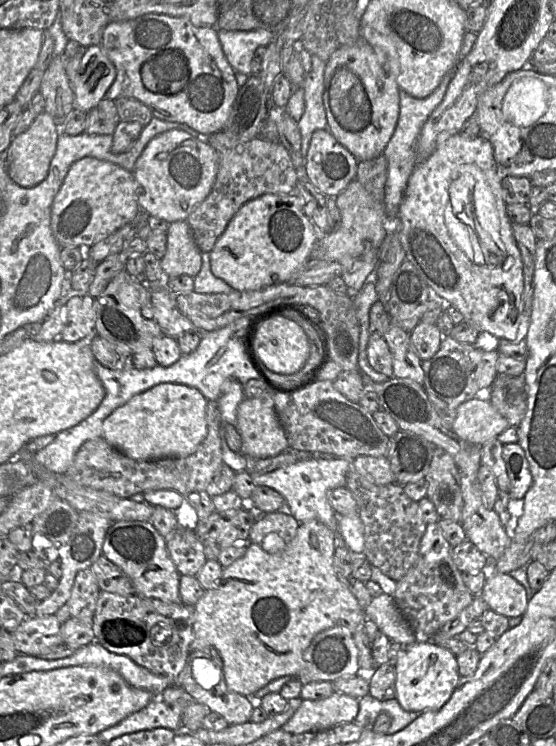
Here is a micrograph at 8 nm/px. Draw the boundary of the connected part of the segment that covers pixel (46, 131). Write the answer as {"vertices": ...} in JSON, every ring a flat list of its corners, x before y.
{"vertices":[[43,111,35,117,25,132,12,138,5,152,5,161,8,174,16,184,23,187,33,187,46,178,56,151,59,133,60,129,51,115]]}

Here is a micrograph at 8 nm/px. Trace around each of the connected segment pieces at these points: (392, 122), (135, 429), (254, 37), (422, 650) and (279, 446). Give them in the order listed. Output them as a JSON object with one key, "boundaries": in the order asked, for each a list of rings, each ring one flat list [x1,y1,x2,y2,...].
{"boundaries":[[[360,39,353,45,340,46,325,63,323,104,327,117,327,129,335,139,359,161,371,160,383,154,391,139,399,118,399,86,389,77,379,63,372,46]],[[160,383,131,397,103,422,102,437,134,460,183,458,193,454,207,436,208,400,195,387]],[[264,29,253,31,216,30,222,50,235,70,239,88,251,75,251,62,258,47,267,47,275,35]],[[418,639,404,646,395,663,395,699,404,710,422,713,442,708,451,698,461,675,458,673,456,655,433,641]],[[269,390,240,402,236,428,241,437,240,453,251,460,274,457,290,449]]]}

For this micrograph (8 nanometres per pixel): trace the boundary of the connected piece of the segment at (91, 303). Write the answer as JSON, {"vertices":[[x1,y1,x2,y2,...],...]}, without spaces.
{"vertices":[[89,294,72,295,65,305,67,318,59,339,77,342,95,330,96,298]]}

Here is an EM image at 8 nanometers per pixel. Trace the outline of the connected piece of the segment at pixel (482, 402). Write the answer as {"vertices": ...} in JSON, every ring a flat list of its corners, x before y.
{"vertices":[[486,395,462,403,451,431,467,444,483,445,509,427,509,423,486,399]]}

